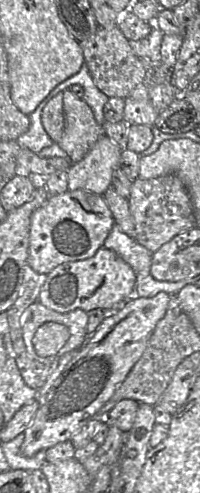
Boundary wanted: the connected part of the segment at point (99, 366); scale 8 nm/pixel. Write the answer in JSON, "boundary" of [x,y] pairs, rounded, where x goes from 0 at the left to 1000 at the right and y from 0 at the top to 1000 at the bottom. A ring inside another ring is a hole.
{"boundary":[[[795,592],[765,602],[685,602],[635,609],[580,631],[550,633],[550,639],[510,651],[480,671],[460,680],[440,680],[410,702],[295,730],[295,740],[325,740],[320,751],[230,803],[190,805],[185,799],[190,834],[150,864],[120,874],[125,888],[105,905],[120,925],[160,927],[300,897],[350,895],[450,852],[495,844],[495,834],[715,720],[780,659],[830,637],[850,611],[855,598],[830,592]]]}

